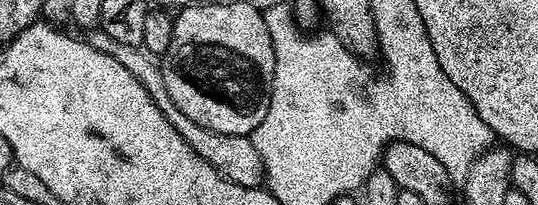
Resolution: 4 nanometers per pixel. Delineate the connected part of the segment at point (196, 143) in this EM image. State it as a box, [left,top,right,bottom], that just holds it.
[87,31,262,189]

